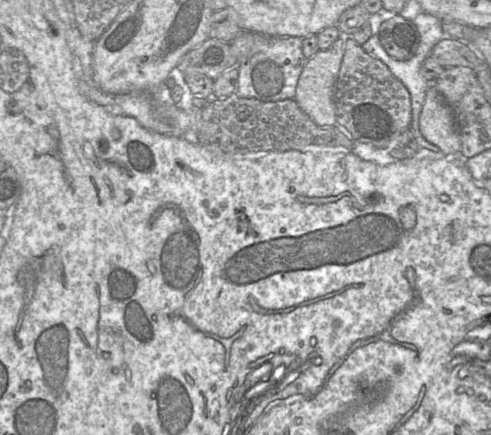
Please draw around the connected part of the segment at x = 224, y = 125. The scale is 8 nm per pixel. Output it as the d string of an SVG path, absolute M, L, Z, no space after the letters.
M235 93L226 98L218 98L207 103L201 110L201 117L196 124L195 131L187 133L185 137L193 138L201 145L210 146L233 155L255 152L284 152L310 145L344 147L351 151L354 145L351 136L344 134L338 127L317 125L299 108L294 99L265 102L253 98L239 97Z

